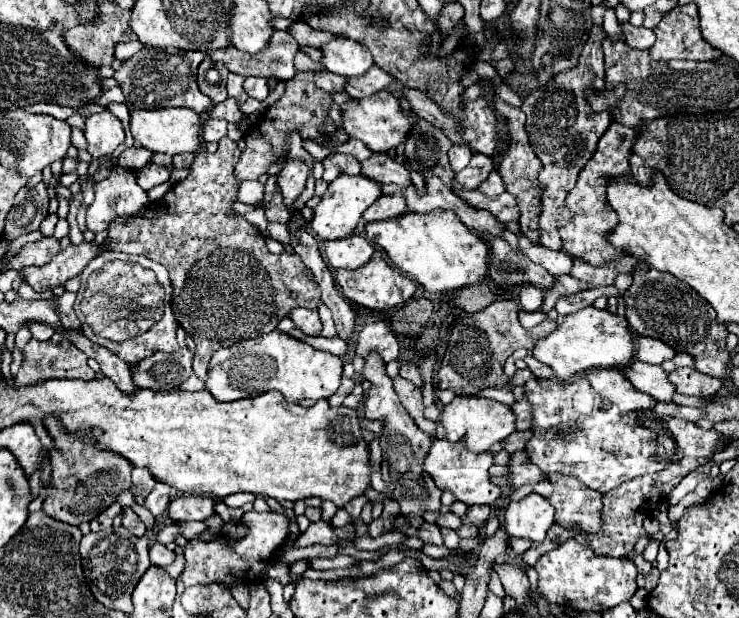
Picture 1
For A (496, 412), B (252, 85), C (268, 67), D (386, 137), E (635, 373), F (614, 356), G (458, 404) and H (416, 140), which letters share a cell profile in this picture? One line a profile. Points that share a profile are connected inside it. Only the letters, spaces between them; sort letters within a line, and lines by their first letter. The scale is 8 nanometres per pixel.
A G
B
C
D
E
F
H

